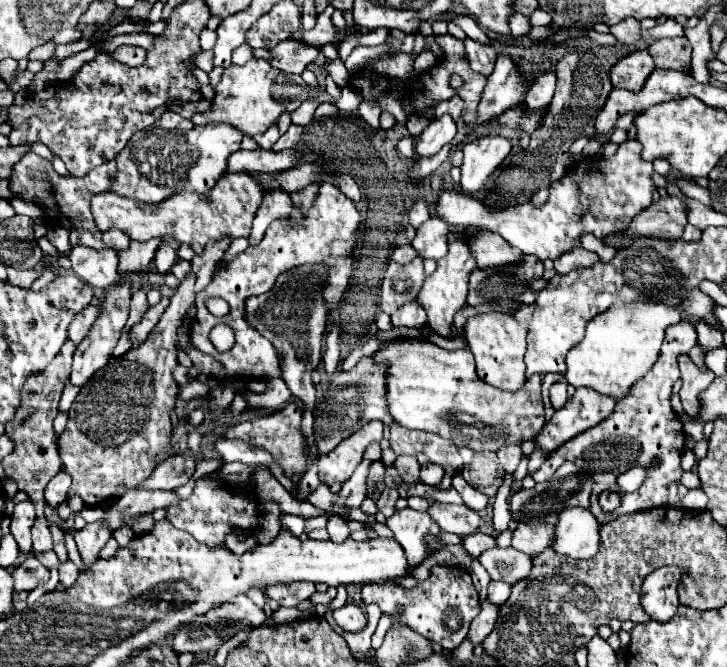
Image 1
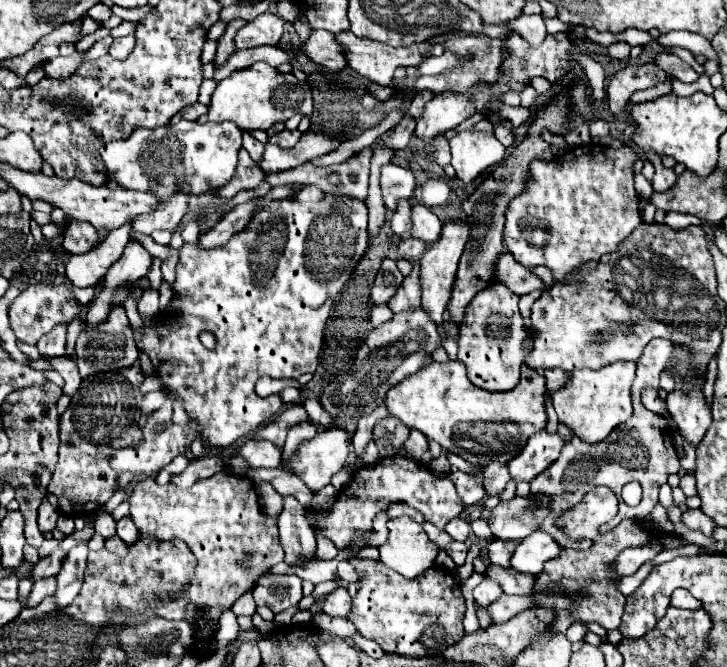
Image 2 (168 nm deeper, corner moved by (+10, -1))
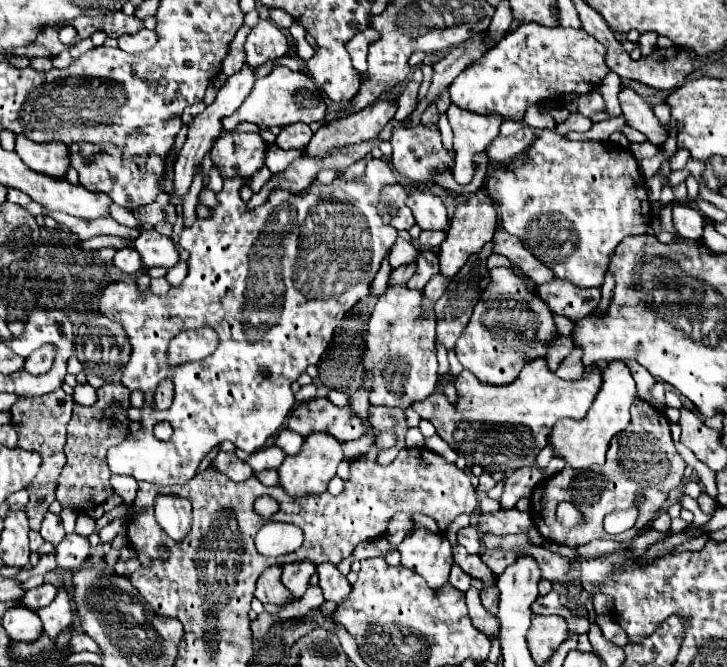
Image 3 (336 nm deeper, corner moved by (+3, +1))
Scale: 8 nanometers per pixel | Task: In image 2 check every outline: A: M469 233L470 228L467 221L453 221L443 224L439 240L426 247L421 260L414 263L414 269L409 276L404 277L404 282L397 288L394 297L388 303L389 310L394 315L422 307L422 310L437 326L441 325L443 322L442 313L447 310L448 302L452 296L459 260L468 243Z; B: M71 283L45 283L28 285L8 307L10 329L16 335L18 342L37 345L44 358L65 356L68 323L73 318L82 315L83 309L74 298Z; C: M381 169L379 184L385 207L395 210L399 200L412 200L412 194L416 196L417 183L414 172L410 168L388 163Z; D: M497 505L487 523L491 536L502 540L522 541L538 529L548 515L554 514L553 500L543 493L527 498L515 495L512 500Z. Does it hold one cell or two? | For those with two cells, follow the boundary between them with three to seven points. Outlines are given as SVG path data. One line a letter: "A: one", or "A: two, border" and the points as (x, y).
A: two, border (418, 262), (420, 284), (421, 306)
B: two, border (67, 323), (58, 323), (52, 327), (37, 344)
C: one
D: one

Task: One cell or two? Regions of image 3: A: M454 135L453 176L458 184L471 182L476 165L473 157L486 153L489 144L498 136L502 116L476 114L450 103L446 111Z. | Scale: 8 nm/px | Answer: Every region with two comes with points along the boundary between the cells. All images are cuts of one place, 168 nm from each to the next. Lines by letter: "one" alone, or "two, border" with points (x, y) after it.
A: one

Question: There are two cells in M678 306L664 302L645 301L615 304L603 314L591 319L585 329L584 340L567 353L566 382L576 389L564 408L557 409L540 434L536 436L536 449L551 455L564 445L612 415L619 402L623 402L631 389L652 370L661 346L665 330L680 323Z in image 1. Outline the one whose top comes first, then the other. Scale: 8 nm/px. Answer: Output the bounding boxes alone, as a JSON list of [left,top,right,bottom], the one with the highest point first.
[[566,301,681,405],[535,389,616,457]]

